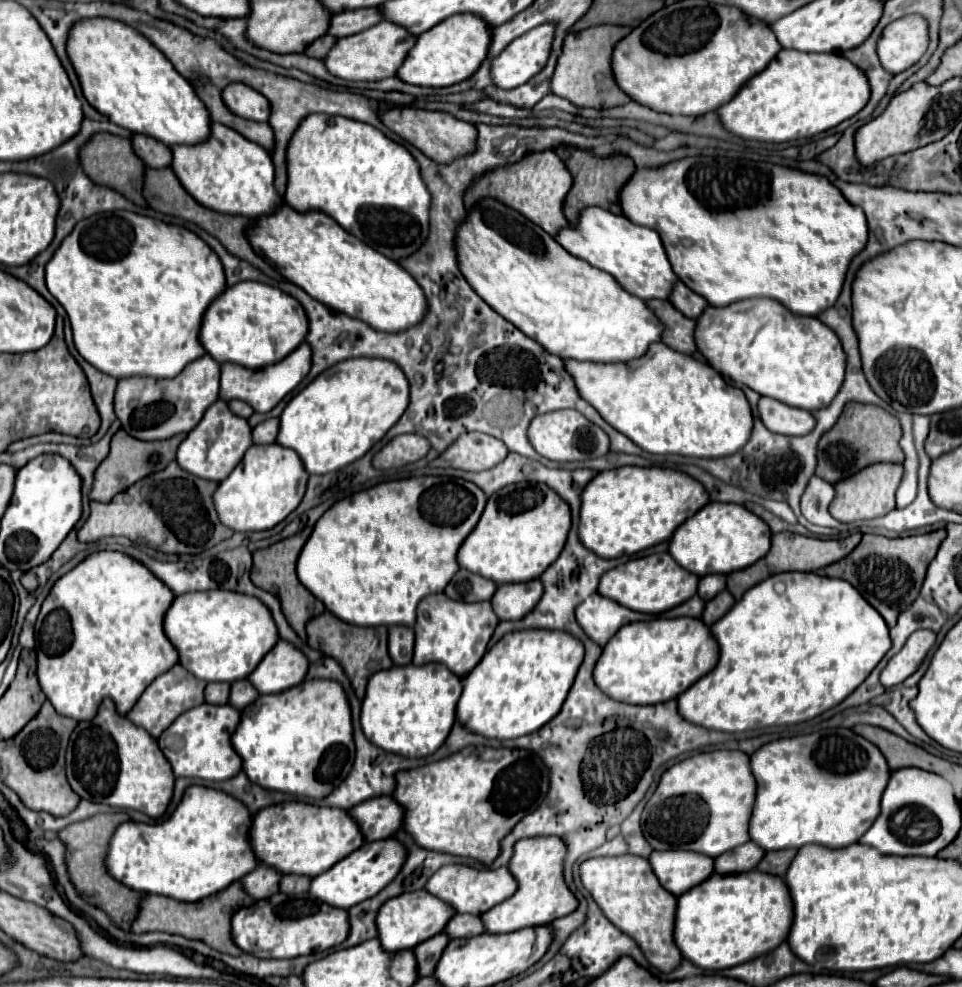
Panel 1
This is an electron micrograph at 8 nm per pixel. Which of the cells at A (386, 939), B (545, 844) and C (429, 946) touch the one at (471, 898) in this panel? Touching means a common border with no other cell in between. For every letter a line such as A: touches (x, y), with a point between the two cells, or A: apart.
A: touches (441, 900)
B: touches (508, 896)
C: apart

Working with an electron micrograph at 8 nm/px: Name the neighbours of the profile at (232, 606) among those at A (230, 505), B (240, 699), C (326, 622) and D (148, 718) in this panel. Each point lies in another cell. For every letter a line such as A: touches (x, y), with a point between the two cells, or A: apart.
A: apart
B: touches (238, 679)
C: apart
D: touches (191, 673)

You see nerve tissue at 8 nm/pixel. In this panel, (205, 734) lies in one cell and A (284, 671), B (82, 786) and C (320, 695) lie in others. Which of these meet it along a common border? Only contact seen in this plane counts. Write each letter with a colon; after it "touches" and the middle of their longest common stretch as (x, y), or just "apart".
A: apart
B: touches (166, 758)
C: touches (232, 744)

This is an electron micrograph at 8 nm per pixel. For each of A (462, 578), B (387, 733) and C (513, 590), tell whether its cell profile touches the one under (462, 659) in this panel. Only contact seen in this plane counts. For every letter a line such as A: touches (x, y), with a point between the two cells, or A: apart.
A: touches (463, 601)
B: touches (438, 663)
C: touches (494, 611)

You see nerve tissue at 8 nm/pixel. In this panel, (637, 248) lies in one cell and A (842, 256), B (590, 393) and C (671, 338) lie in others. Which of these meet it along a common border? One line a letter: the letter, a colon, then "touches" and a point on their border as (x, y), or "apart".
A: touches (660, 239)
B: apart
C: touches (657, 299)

